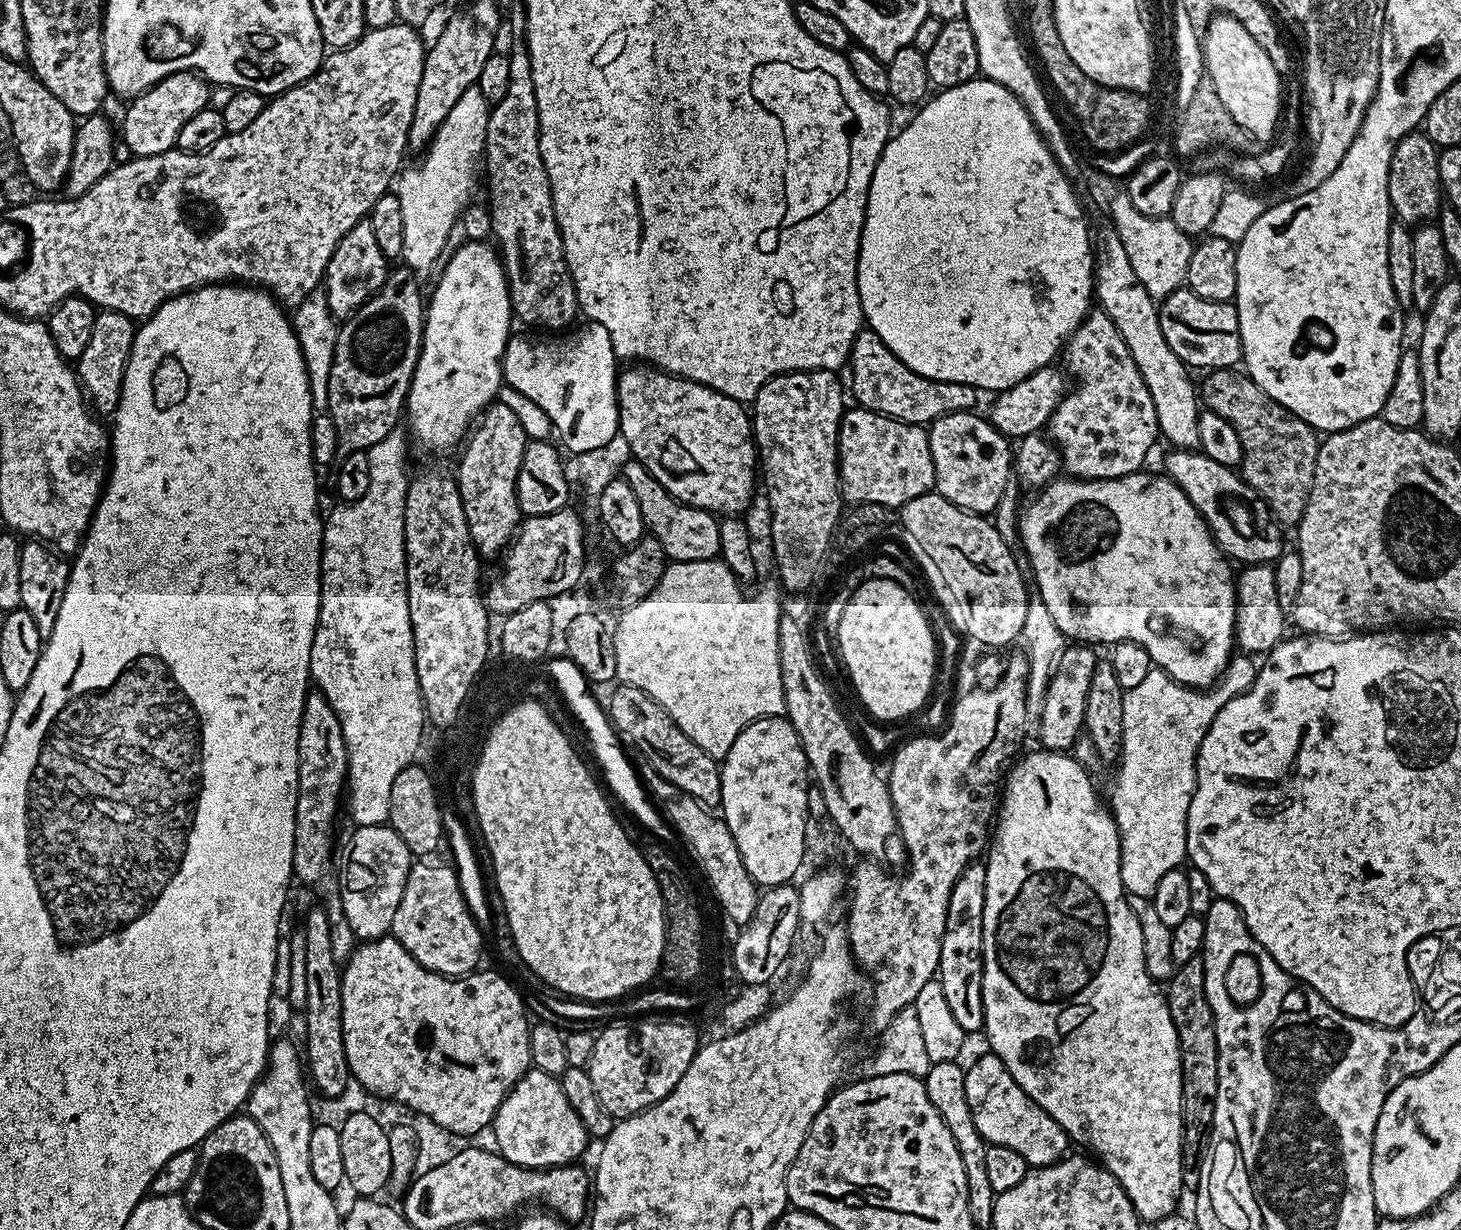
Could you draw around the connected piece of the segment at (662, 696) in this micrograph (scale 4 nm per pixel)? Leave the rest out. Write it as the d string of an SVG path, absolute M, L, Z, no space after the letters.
M678 560L669 563L665 568L658 586L646 598L642 598L636 604L627 605L623 609L620 621L614 624L614 650L618 658L618 670L616 680L622 684L633 684L638 690L648 692L650 698L654 698L668 711L670 718L682 731L691 738L702 751L717 758L723 758L734 746L734 738L738 738L740 731L750 722L761 720L767 716L784 716L784 691L782 690L782 666L778 654L778 626L782 609L780 609L781 593L772 588L764 588L753 596L744 596L742 587L735 574L724 565L724 561L714 560Z

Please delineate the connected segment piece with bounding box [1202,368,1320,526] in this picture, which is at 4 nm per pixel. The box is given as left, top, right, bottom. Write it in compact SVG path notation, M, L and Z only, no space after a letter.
M1217 368L1205 376L1208 377L1204 388L1202 384L1203 407L1214 414L1222 414L1242 438L1242 479L1268 503L1281 525L1299 525L1314 482L1314 466L1320 449L1317 429L1286 410L1286 406L1274 402L1274 398L1243 371Z

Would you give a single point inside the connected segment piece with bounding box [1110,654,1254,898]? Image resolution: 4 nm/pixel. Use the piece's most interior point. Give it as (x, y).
(1164, 723)

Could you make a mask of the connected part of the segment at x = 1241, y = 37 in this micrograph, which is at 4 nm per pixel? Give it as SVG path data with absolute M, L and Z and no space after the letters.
M1213 16L1206 25L1206 31L1208 33L1203 33L1202 45L1206 76L1209 81L1212 79L1210 87L1217 92L1231 118L1242 130L1258 141L1271 141L1277 135L1282 119L1282 76L1274 68L1274 63L1270 62L1270 55L1232 16Z

